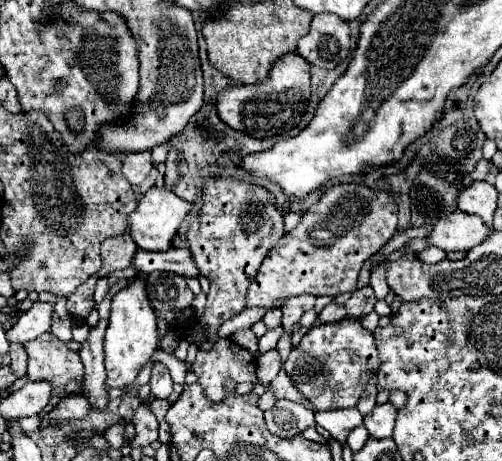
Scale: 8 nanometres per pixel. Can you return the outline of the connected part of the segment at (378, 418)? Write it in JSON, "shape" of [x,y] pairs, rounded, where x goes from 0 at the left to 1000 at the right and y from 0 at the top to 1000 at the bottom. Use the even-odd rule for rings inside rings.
{"shape":[[[769,874],[769,879],[749,879],[741,900],[725,905],[725,926],[745,952],[773,952],[781,948],[785,913],[789,913],[789,883],[781,874]]]}

